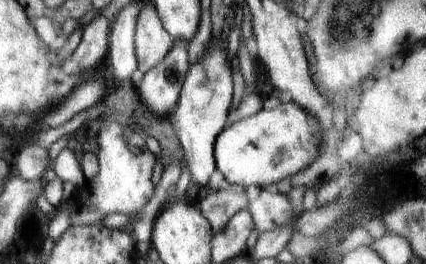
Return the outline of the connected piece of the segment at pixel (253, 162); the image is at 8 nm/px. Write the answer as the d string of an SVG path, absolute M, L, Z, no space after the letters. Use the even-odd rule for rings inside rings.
M281 103L275 109L260 110L255 115L242 118L227 127L214 143L214 159L218 170L222 172L226 181L236 183L247 188L249 185L263 189L266 185L278 183L290 175L298 173L308 167L319 155L320 125L314 117L297 103Z

